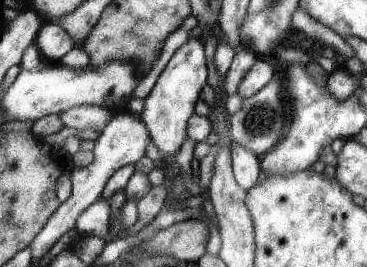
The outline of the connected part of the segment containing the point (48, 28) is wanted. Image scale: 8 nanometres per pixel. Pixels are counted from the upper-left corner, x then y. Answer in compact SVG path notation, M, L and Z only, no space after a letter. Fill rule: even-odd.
M47 20L37 33L35 44L50 63L58 64L62 56L76 47L74 38L59 24Z

